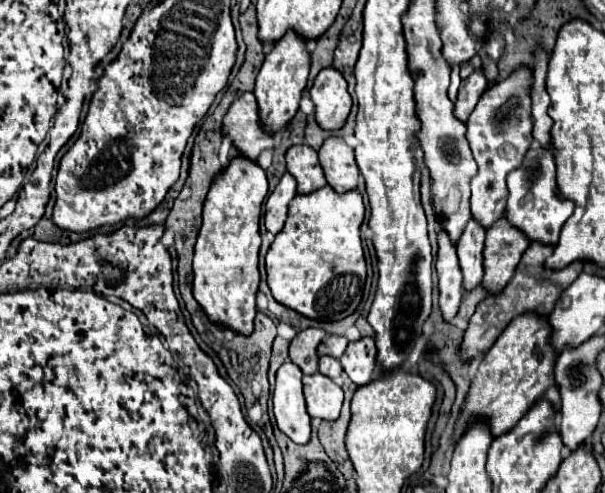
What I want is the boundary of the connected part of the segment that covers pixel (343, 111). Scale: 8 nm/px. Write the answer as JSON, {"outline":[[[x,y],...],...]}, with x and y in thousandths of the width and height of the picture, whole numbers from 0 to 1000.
{"outline":[[[536,138],[519,162],[512,199],[519,207],[519,239],[532,264],[559,264],[569,256],[582,219],[582,199],[559,142]]]}

